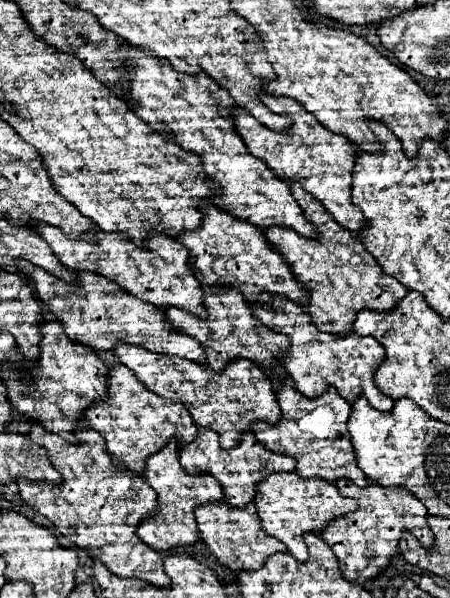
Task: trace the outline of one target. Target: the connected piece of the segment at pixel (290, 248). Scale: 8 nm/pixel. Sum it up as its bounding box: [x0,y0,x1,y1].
[263,183,407,333]

